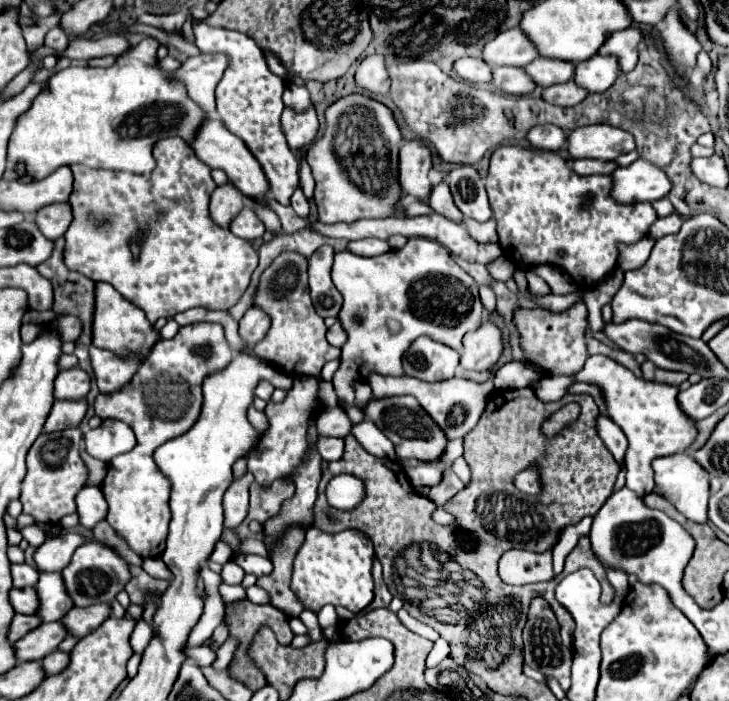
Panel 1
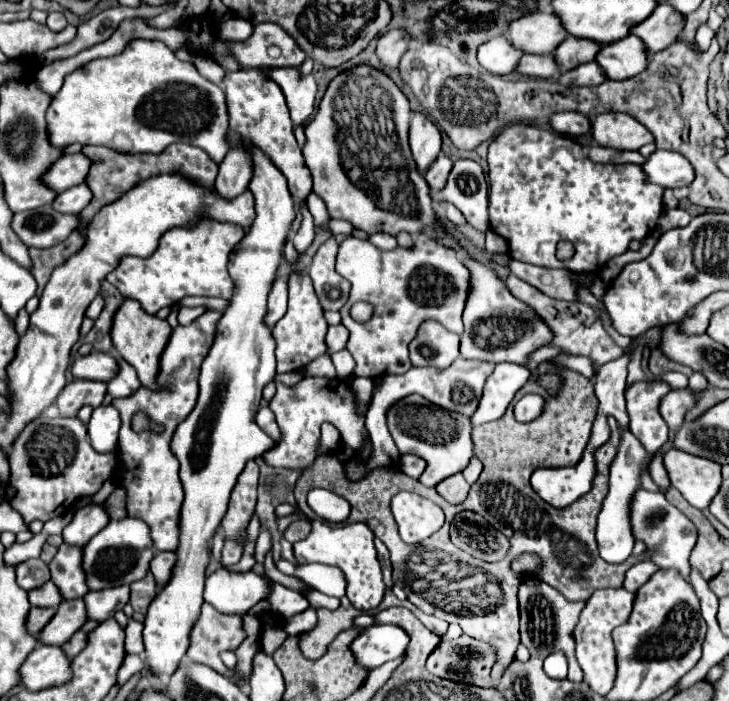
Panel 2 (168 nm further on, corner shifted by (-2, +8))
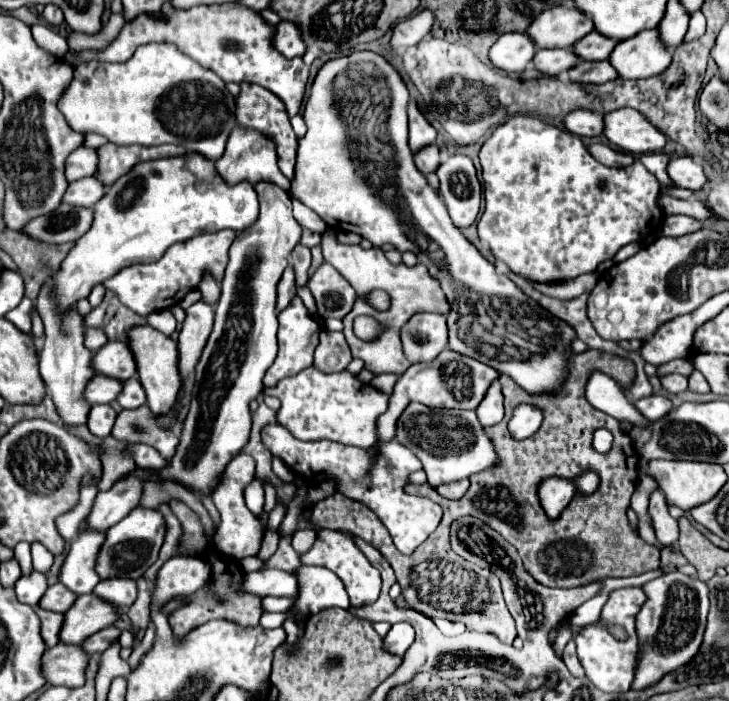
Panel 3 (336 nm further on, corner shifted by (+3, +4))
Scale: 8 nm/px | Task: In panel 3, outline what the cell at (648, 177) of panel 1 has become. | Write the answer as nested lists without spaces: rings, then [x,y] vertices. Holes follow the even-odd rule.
[[[678,156],[672,158],[668,168],[666,168],[670,180],[678,188],[688,188],[688,190],[700,190],[706,182],[706,176],[702,172],[702,166],[696,164],[690,156]]]

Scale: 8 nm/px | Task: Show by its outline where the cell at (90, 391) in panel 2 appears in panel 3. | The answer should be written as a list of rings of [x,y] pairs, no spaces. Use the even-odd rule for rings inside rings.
[[[94,376],[90,378],[90,382],[86,384],[86,392],[84,392],[84,400],[90,406],[96,404],[110,404],[122,390],[122,382],[108,378],[108,376]]]

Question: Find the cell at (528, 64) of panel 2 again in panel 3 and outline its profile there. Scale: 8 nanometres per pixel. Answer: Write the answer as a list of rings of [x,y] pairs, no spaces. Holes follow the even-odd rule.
[[[554,48],[554,50],[536,50],[532,66],[544,76],[560,76],[576,64],[576,56],[570,48]]]

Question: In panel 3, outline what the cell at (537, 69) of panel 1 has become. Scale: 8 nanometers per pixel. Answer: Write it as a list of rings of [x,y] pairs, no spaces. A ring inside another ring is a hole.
[[[596,30],[586,34],[584,38],[580,38],[572,50],[580,60],[606,60],[610,56],[610,52],[614,50],[616,42],[608,40],[606,36],[598,34]]]

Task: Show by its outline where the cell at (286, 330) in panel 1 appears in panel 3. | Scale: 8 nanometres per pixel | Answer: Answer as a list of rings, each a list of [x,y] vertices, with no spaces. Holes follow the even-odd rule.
[[[294,296],[294,300],[288,304],[288,308],[278,314],[278,322],[280,322],[280,328],[278,328],[278,356],[276,356],[274,364],[268,368],[268,372],[264,376],[264,386],[274,386],[278,380],[294,376],[294,374],[310,368],[312,366],[312,354],[314,354],[314,348],[318,346],[318,336],[322,332],[320,324],[308,314],[304,302],[298,296]]]

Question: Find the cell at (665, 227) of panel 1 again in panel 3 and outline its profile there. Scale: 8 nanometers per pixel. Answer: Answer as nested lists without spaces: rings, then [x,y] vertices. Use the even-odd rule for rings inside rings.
[[[664,216],[660,234],[662,236],[684,236],[684,234],[694,232],[698,228],[702,228],[702,222],[696,220],[696,218],[690,218],[690,216]]]

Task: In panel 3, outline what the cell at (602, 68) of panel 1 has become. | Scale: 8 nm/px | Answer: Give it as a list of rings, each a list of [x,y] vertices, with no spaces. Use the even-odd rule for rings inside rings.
[[[642,30],[638,36],[618,42],[610,54],[610,64],[624,80],[660,74],[670,60],[670,52],[658,40],[658,30]]]

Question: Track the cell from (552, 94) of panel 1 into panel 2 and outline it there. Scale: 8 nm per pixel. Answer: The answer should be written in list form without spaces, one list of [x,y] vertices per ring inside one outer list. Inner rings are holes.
[[[597,62],[581,64],[559,76],[559,82],[567,84],[567,86],[599,86],[605,80],[607,80],[607,76]]]

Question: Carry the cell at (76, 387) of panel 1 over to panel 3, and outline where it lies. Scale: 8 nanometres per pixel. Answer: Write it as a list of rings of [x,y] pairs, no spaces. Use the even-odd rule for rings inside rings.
[[[106,342],[92,358],[96,374],[104,374],[116,380],[128,380],[136,376],[136,364],[132,352],[124,342]]]

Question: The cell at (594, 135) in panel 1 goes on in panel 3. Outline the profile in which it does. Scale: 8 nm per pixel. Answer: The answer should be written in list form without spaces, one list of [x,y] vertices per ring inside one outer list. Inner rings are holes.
[[[620,108],[604,116],[604,138],[630,154],[658,152],[664,148],[666,138],[634,108]]]

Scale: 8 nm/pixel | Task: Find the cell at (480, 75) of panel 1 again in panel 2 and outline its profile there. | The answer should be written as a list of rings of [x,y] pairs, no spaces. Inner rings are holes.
[[[497,36],[495,40],[489,40],[477,52],[481,66],[493,74],[513,72],[519,64],[521,56],[523,56],[523,50],[511,46],[507,36]]]

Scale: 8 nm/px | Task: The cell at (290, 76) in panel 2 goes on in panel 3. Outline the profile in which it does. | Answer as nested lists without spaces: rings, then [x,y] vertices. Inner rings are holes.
[[[166,2],[160,14],[162,18],[150,18],[142,14],[126,22],[120,34],[104,50],[86,50],[78,54],[66,52],[66,64],[76,68],[78,64],[90,60],[126,62],[142,44],[170,42],[178,46],[180,52],[186,52],[190,58],[202,64],[202,68],[212,68],[212,72],[218,74],[224,82],[252,82],[274,92],[284,102],[290,118],[300,112],[308,84],[308,66],[302,62],[302,58],[286,60],[272,48],[270,36],[274,34],[274,28],[264,22],[258,12],[238,4],[214,4],[176,10],[170,6],[170,2]]]

